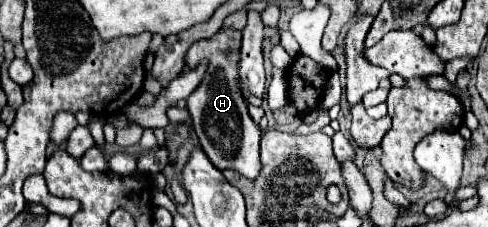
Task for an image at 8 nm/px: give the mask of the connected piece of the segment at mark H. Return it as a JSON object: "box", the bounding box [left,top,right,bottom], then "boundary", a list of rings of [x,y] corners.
{"box":[185,29,261,181],"boundary":[[[221,29],[215,37],[197,41],[189,47],[185,55],[185,63],[189,69],[197,69],[205,63],[205,75],[199,87],[189,95],[189,113],[193,131],[209,157],[209,161],[217,169],[233,169],[253,181],[259,175],[259,141],[261,127],[251,119],[247,111],[247,101],[243,95],[241,79],[239,79],[239,61],[241,61],[241,33],[235,29]]]}

